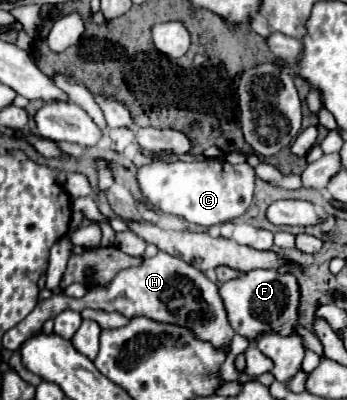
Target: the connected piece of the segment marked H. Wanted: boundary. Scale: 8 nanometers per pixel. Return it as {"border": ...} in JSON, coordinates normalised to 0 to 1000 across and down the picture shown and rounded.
{"border":[[[455,628],[444,643],[415,648],[398,668],[369,668],[334,683],[334,693],[305,713],[259,703],[248,718],[248,738],[236,748],[144,753],[144,768],[156,783],[173,783],[184,773],[236,778],[259,768],[259,773],[294,773],[305,783],[334,778],[363,788],[369,798],[386,788],[415,788],[467,808],[507,808],[524,818],[548,818],[576,848],[605,853],[622,868],[657,863],[680,838],[663,808],[651,803],[651,778],[628,738],[622,708],[594,688],[582,688],[565,668],[553,668],[530,648],[473,628]]]}

